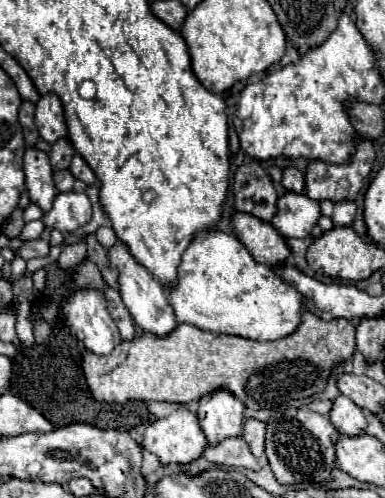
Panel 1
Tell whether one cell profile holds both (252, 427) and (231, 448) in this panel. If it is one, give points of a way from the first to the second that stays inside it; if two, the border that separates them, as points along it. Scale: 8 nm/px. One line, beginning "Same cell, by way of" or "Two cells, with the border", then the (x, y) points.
Two cells, with the border (242, 436), (245, 440), (245, 443), (249, 446), (250, 452), (260, 460)

